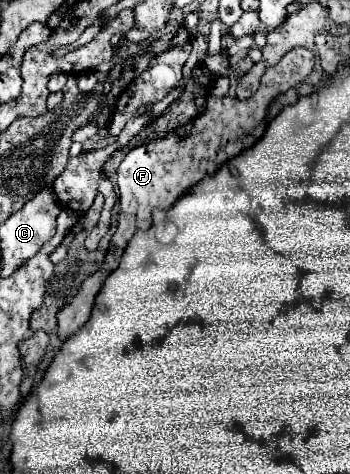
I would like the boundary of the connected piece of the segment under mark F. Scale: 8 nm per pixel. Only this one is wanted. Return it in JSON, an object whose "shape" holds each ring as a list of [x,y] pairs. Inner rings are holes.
{"shape":[[[291,49],[281,57],[277,65],[267,69],[261,77],[261,85],[257,93],[249,99],[237,99],[237,97],[207,97],[207,109],[203,109],[201,115],[197,115],[193,121],[173,129],[165,137],[159,137],[155,141],[149,141],[145,145],[139,145],[137,149],[131,149],[125,159],[119,163],[117,169],[117,185],[119,185],[119,223],[117,231],[113,235],[115,241],[111,241],[111,247],[105,255],[103,267],[93,273],[83,285],[79,287],[79,293],[59,309],[57,313],[57,339],[63,343],[71,335],[75,335],[81,325],[89,319],[93,299],[103,287],[107,275],[111,275],[113,269],[117,269],[121,253],[135,231],[149,229],[151,225],[151,211],[155,207],[169,209],[187,189],[191,189],[195,183],[199,183],[205,175],[213,175],[219,165],[233,159],[241,151],[249,149],[253,145],[253,129],[255,137],[261,137],[261,133],[267,129],[267,109],[271,101],[279,95],[303,81],[315,63],[315,55],[309,49]]]}

